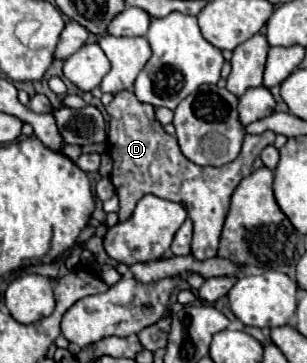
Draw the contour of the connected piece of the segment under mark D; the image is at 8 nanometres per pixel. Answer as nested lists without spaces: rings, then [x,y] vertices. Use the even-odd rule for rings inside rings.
[[[134,91],[116,93],[112,103],[106,107],[106,113],[108,113],[108,145],[110,145],[108,151],[114,163],[110,179],[120,199],[120,211],[118,211],[120,221],[126,221],[132,215],[136,203],[148,193],[162,199],[184,203],[188,217],[194,223],[192,257],[196,257],[198,261],[216,257],[218,239],[228,213],[230,197],[238,187],[238,183],[252,173],[254,159],[260,155],[264,147],[274,143],[276,135],[272,131],[266,131],[262,135],[246,135],[244,147],[232,163],[224,167],[200,167],[180,153],[178,141],[172,135],[168,135],[156,121],[154,107],[140,103]]]

